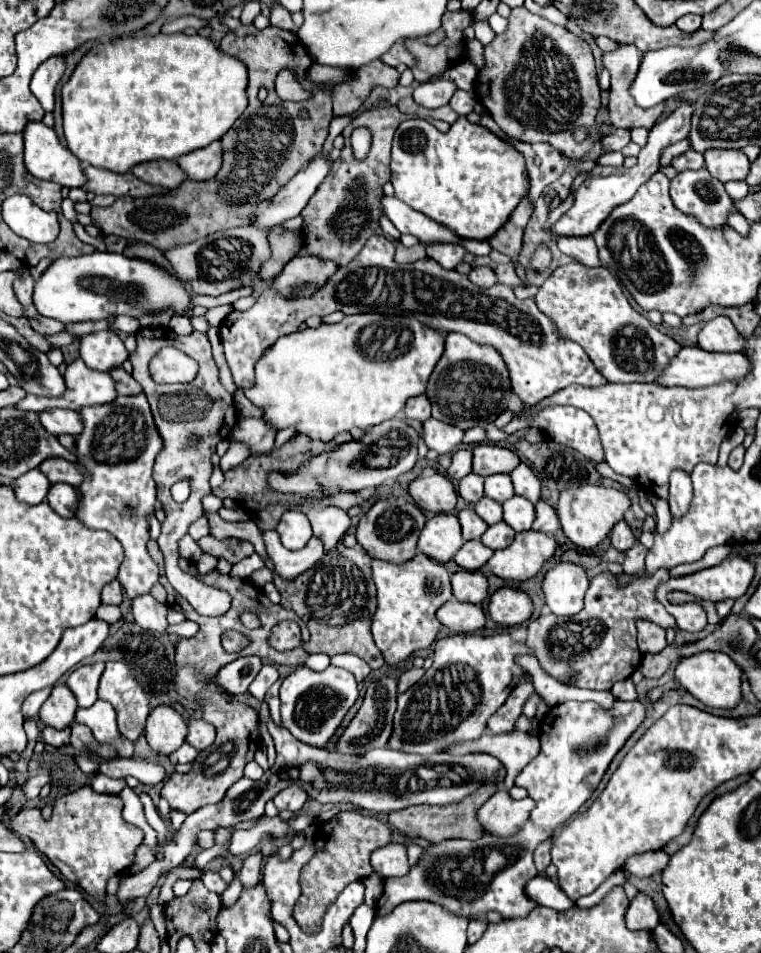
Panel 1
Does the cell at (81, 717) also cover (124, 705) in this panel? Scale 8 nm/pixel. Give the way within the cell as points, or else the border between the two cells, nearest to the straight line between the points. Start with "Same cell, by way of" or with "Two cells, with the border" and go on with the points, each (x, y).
Two cells, with the border (98, 698), (107, 701), (107, 703), (113, 706), (120, 738), (134, 744)

